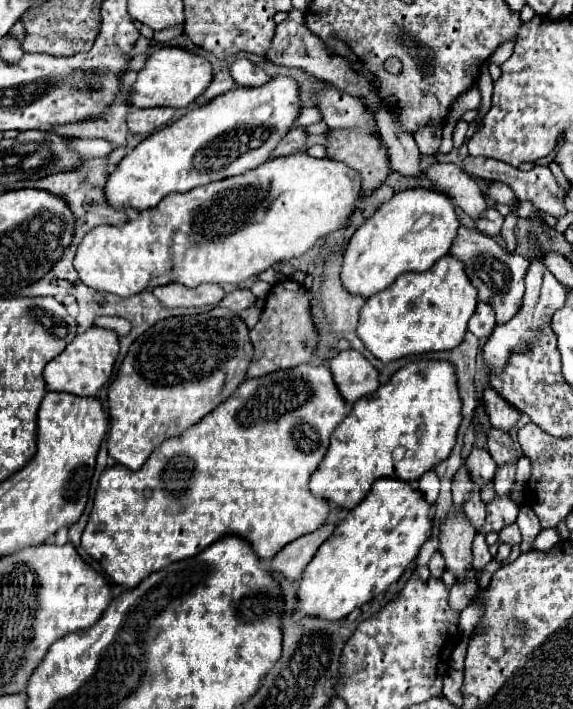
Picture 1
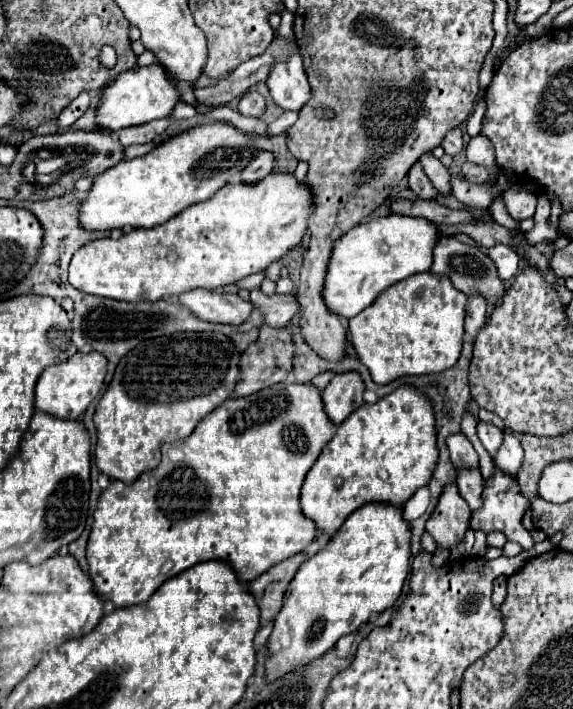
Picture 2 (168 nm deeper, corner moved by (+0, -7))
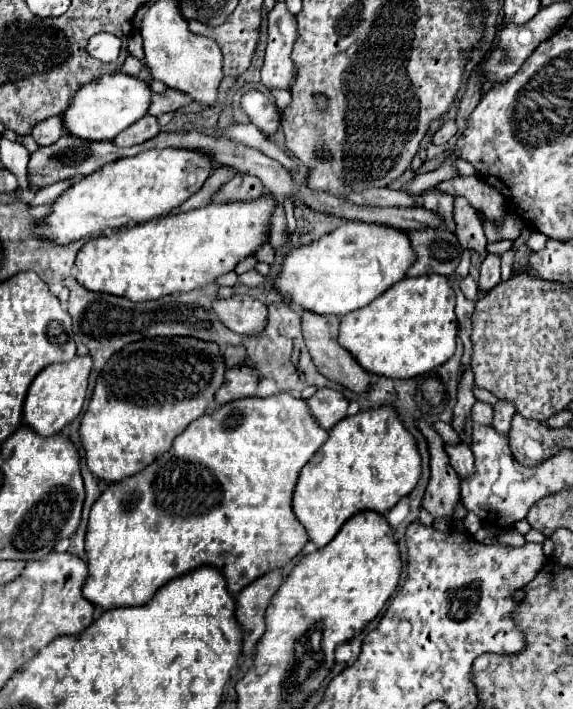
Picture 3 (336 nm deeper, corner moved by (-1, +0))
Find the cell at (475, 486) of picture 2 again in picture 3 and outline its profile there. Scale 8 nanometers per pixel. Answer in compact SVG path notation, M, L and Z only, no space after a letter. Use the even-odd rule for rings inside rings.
M461 444L461 446L445 446L447 448L447 454L449 454L449 460L451 460L451 466L455 468L455 472L461 476L461 478L469 478L475 474L475 458L473 458L473 452L467 444Z

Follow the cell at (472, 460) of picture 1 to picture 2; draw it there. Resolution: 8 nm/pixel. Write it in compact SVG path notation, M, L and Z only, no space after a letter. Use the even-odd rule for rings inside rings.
M454 433L452 437L448 437L446 445L450 449L450 459L452 459L456 469L478 467L478 455L476 455L472 443L466 439L464 433Z

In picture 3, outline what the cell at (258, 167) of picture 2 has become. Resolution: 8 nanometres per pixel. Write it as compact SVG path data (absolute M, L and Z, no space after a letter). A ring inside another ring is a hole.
M237 174L233 180L221 186L213 202L231 202L231 200L249 200L263 194L263 184L257 176L251 174Z

